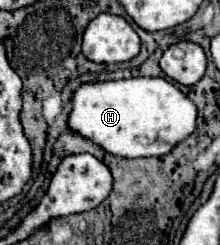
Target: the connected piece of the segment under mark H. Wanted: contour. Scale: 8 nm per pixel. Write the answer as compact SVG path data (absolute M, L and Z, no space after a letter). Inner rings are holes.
M129 78L129 80L107 80L107 82L87 82L81 84L71 98L73 110L67 118L67 126L71 132L95 142L107 154L123 156L123 158L139 158L139 156L163 156L183 138L187 138L195 128L197 108L195 104L165 78Z

